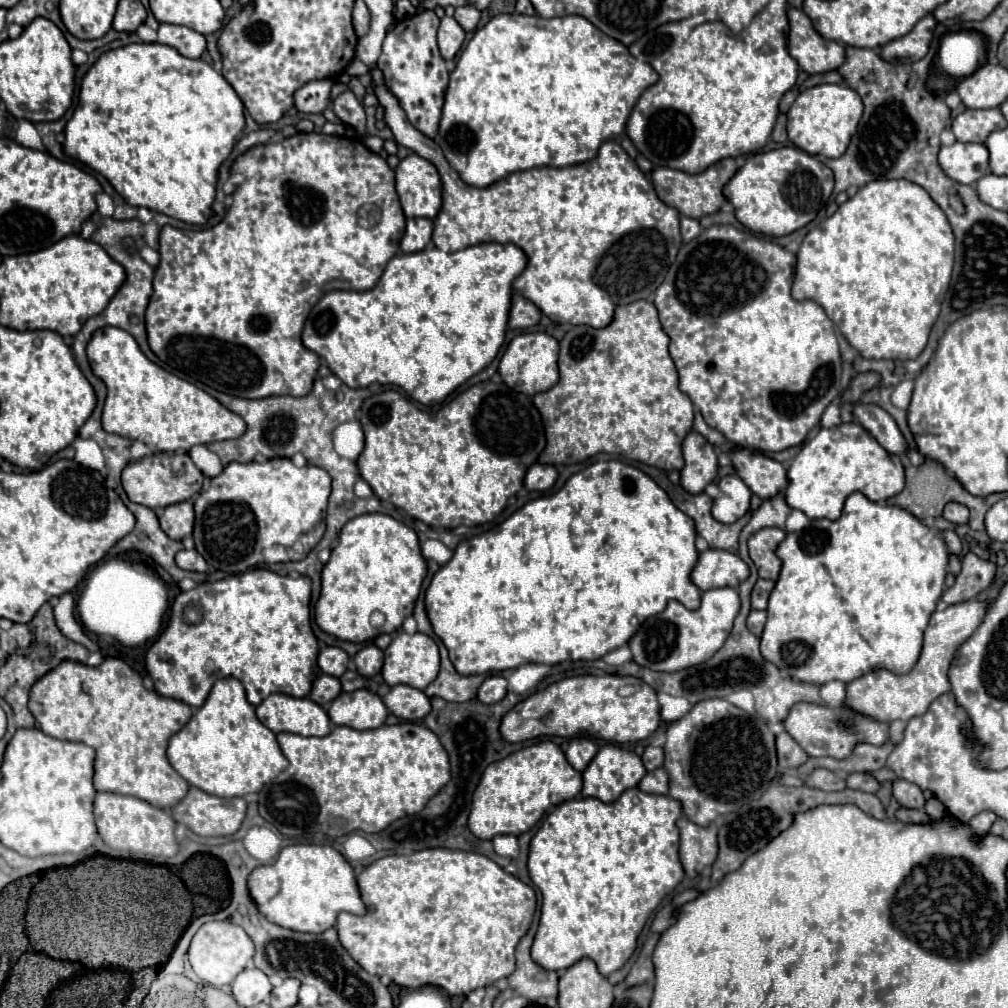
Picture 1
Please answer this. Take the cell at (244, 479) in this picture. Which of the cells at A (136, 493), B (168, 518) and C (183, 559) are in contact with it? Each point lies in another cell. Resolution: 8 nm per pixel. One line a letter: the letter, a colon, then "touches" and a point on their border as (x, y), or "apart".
A: touches (199, 490)
B: touches (194, 517)
C: touches (202, 556)

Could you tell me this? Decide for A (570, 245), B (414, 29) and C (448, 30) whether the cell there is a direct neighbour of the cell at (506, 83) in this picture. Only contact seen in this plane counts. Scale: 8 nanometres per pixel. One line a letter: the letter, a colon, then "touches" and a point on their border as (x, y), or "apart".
A: touches (514, 171)
B: touches (443, 103)
C: touches (462, 47)

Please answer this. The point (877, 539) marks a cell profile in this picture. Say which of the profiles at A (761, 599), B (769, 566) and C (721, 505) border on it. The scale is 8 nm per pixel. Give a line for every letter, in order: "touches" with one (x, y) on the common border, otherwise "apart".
A: touches (769, 595)
B: touches (778, 557)
C: apart

